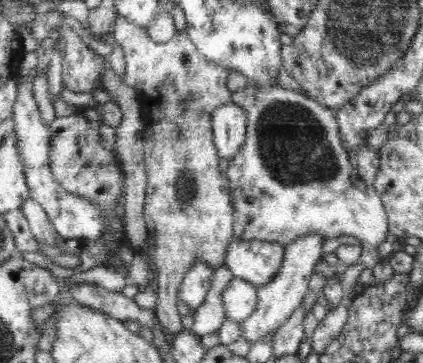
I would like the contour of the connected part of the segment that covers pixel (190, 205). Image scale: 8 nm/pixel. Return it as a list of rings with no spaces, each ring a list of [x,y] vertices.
[[[118,16],[113,36],[126,60],[124,83],[136,88],[140,111],[144,116],[143,148],[147,188],[143,216],[154,241],[152,249],[145,252],[156,265],[158,291],[155,314],[171,347],[173,335],[181,332],[183,325],[187,324],[176,308],[184,274],[198,258],[212,266],[212,269],[220,267],[226,257],[228,244],[234,238],[233,205],[229,194],[231,185],[226,174],[220,170],[220,156],[212,136],[212,111],[232,102],[232,92],[226,86],[231,71],[201,55],[185,30],[177,32],[166,43],[158,43],[148,35],[146,28],[138,27],[124,16]]]

